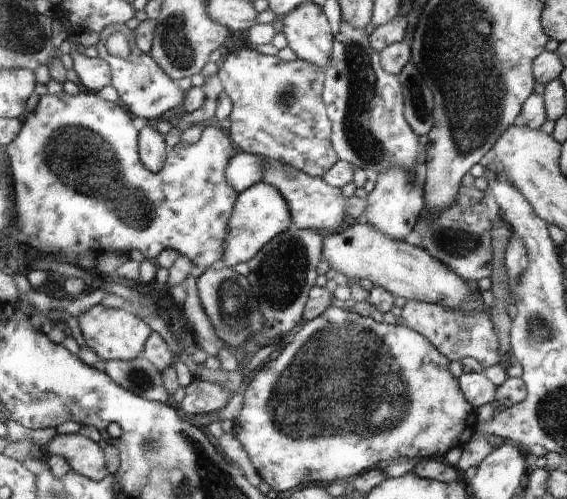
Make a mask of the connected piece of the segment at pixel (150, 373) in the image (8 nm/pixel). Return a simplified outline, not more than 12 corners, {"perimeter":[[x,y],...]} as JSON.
{"perimeter":[[143,352],[131,361],[107,361],[119,387],[162,404],[171,402],[162,373]]}

